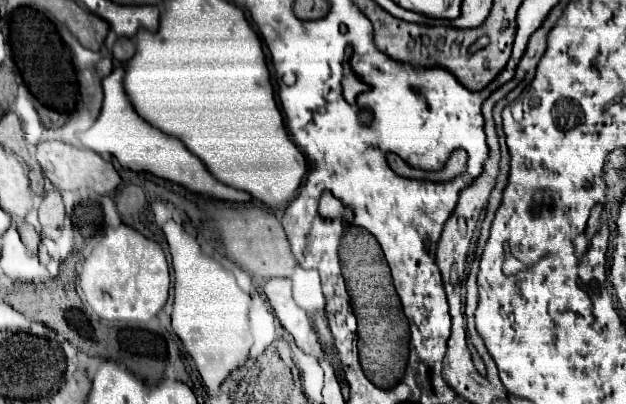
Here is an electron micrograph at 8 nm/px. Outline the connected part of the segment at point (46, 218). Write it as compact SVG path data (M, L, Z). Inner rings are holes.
M56 192L56 196L42 198L42 204L38 208L38 216L40 216L42 232L46 236L50 236L52 240L56 240L62 232L62 224L64 224L64 216L66 216L62 196Z

